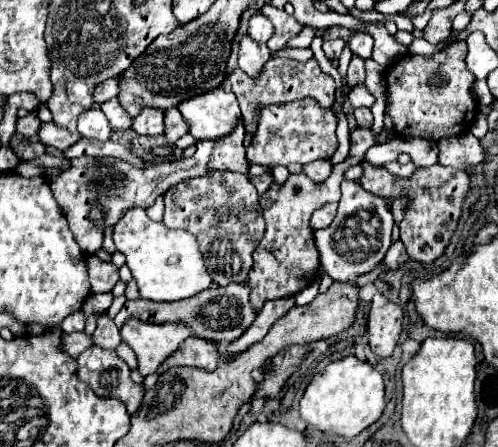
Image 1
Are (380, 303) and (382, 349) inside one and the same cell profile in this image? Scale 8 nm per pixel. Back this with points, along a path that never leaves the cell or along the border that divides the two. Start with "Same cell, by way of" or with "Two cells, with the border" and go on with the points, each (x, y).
Same cell, by way of (375, 311), (382, 322), (387, 328)

